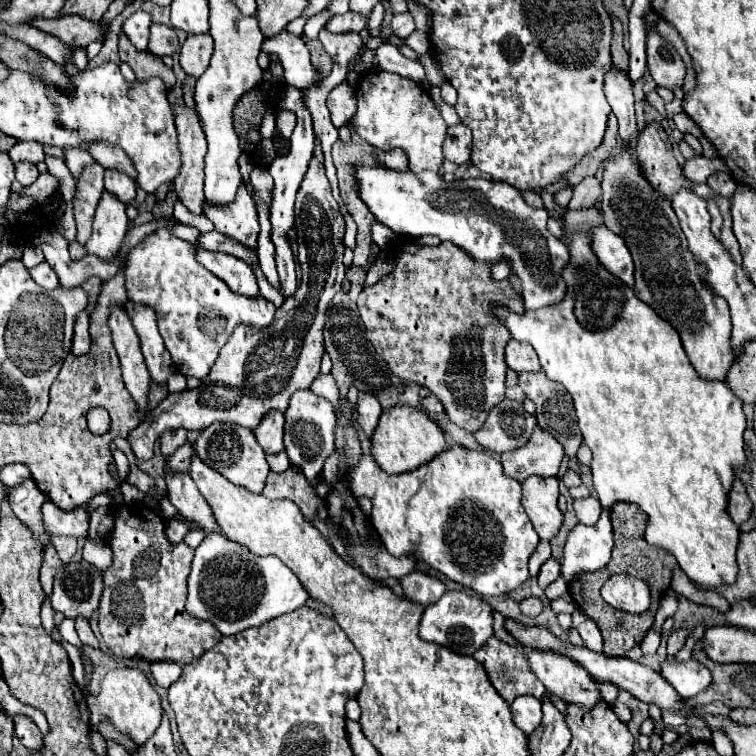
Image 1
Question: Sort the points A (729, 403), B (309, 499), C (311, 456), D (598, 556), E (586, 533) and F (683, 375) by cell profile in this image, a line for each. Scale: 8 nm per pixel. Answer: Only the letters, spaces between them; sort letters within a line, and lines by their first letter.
A F
B
C
D E

